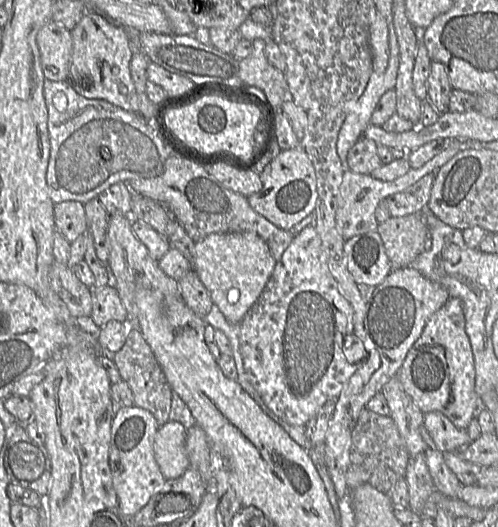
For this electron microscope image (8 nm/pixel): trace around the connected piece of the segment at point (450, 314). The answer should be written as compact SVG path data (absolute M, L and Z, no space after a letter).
M450 297L428 319L422 334L408 351L398 379L424 414L441 413L459 430L466 430L482 407L481 398L475 392L475 376L472 347L465 331L463 303L459 298Z

